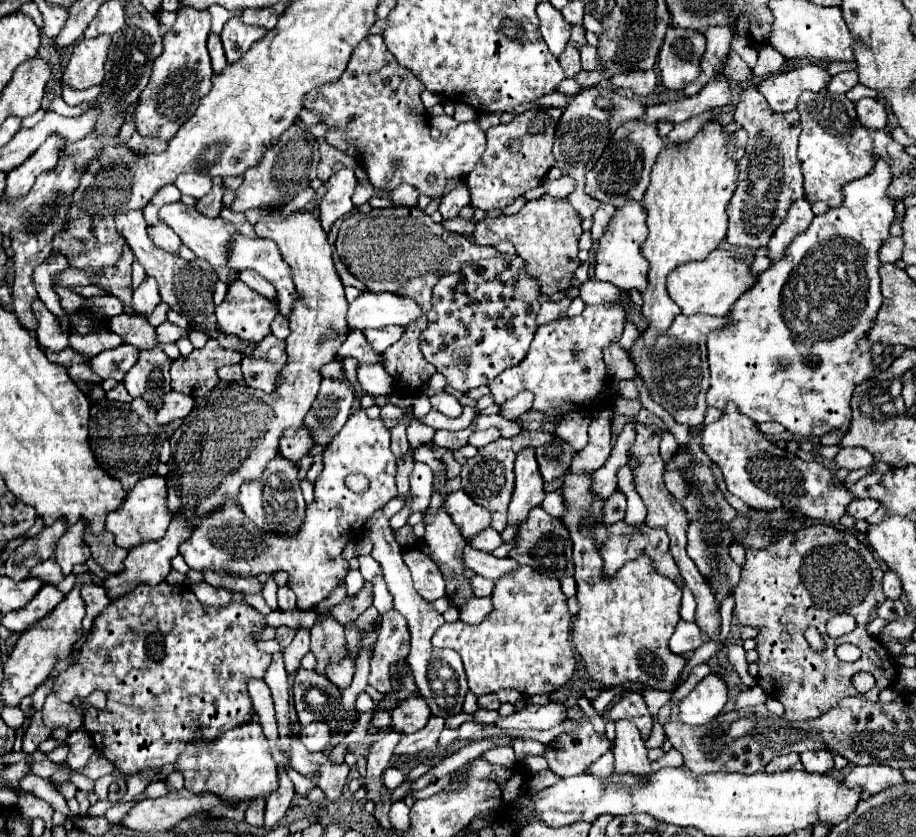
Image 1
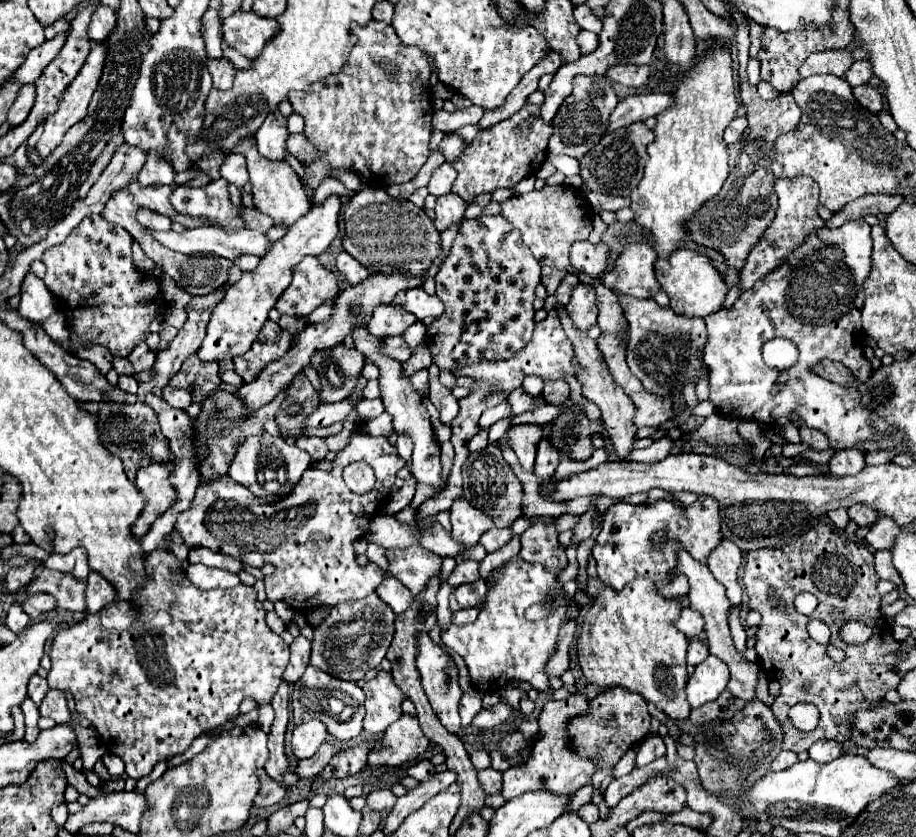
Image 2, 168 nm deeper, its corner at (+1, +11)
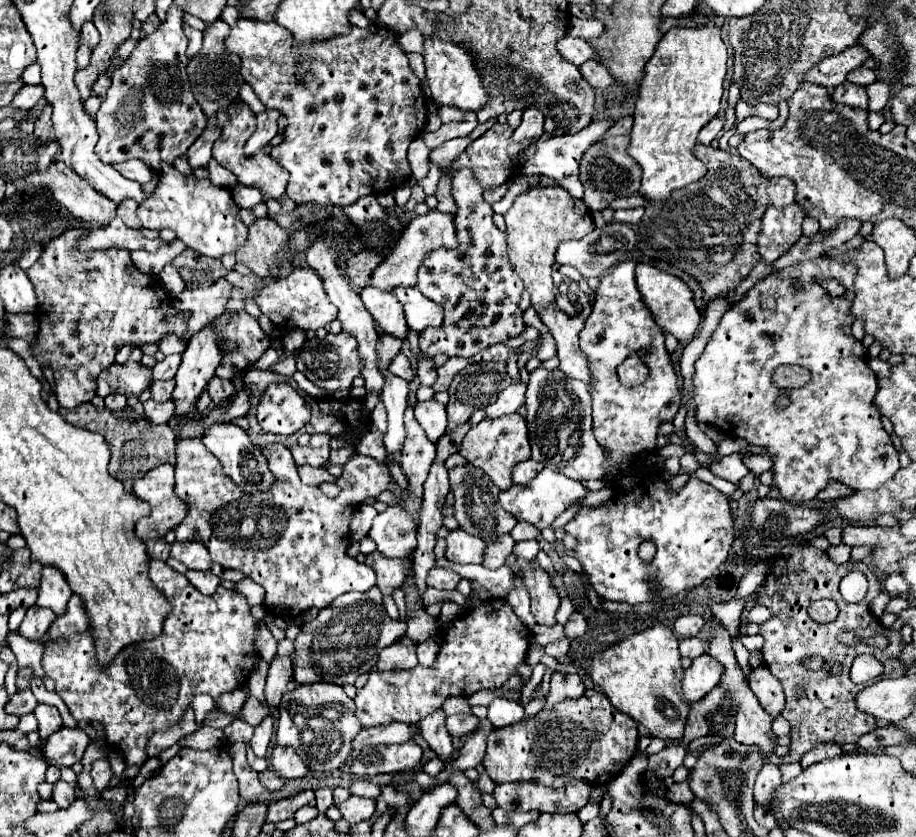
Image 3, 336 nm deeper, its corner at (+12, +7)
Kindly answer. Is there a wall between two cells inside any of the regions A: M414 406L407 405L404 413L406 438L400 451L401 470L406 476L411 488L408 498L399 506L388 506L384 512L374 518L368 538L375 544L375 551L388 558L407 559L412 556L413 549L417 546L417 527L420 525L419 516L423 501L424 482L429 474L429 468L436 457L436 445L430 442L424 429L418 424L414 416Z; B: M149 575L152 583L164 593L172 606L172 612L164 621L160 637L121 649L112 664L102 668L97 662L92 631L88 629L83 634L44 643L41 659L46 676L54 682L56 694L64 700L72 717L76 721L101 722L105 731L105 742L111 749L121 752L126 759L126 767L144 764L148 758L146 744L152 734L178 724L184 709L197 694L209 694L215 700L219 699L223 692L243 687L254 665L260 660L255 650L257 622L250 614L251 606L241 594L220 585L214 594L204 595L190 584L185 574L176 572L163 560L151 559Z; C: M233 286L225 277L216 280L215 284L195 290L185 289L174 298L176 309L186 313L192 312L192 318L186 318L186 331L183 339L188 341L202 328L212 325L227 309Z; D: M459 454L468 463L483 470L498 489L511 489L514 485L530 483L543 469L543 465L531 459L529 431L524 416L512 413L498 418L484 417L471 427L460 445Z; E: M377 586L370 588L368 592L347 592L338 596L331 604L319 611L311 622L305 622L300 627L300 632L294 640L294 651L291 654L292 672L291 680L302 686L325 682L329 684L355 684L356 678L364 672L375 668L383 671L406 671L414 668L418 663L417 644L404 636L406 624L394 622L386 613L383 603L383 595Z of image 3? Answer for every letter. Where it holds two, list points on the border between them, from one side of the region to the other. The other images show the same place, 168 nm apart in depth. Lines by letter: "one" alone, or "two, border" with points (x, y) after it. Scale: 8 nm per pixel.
A: two, border (401, 504), (413, 518), (416, 527)
B: one
C: one
D: two, border (530, 459), (520, 461), (512, 469), (511, 478), (514, 484)
E: two, border (403, 637), (391, 643), (378, 656), (374, 667)

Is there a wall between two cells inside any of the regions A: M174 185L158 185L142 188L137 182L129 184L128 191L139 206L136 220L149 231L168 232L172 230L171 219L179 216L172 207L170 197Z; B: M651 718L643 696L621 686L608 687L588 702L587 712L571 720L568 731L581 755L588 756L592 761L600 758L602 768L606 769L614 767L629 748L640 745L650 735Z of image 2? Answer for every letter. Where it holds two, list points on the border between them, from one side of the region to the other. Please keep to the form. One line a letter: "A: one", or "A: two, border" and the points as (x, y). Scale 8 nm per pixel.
A: two, border (140, 208), (147, 207), (156, 213), (166, 215), (170, 219)
B: one

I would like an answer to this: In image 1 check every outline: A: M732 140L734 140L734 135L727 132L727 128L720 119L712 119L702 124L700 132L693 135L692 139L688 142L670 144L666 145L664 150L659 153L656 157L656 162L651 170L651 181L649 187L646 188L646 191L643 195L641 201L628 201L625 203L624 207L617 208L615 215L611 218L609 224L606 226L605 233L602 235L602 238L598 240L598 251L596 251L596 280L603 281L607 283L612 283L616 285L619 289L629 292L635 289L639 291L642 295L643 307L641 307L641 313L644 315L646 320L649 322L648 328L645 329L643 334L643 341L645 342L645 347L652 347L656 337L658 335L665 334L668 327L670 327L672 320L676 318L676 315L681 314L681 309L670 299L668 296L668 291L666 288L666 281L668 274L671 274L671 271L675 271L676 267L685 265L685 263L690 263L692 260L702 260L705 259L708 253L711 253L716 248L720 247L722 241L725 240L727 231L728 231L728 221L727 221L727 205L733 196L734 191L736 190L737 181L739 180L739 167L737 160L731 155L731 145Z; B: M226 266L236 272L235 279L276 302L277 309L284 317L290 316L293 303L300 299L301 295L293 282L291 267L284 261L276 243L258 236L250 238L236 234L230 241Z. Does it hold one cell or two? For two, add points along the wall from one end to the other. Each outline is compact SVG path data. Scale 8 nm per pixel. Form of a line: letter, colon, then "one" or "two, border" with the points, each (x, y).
A: two, border (641, 201), (648, 230), (640, 248), (648, 261), (647, 284), (641, 293)
B: two, border (236, 273), (247, 268), (261, 274), (273, 285), (276, 292), (276, 301)

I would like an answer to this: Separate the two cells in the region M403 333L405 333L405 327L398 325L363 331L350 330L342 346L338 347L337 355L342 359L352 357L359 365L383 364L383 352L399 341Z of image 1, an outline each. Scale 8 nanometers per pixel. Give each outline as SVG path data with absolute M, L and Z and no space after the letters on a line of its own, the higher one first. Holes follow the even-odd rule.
M388 325L381 327L380 329L367 329L363 330L364 336L368 343L376 353L383 354L388 350L393 343L396 343L402 338L402 334L405 333L405 327L398 325Z
M350 330L342 346L338 347L337 355L340 355L342 359L352 357L358 361L359 365L384 363L383 354L376 353L365 338L363 331L359 330Z

